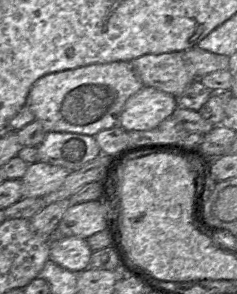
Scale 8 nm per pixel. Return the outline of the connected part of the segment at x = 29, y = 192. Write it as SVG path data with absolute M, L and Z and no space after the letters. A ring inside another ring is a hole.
M40 161L28 165L21 178L23 198L42 198L55 192L70 173L71 171L64 167Z

